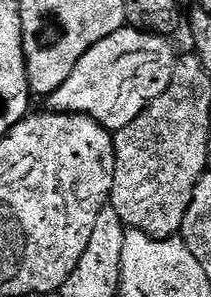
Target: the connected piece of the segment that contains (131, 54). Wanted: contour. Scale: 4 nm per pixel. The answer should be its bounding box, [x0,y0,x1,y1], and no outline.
[48,28,175,132]

